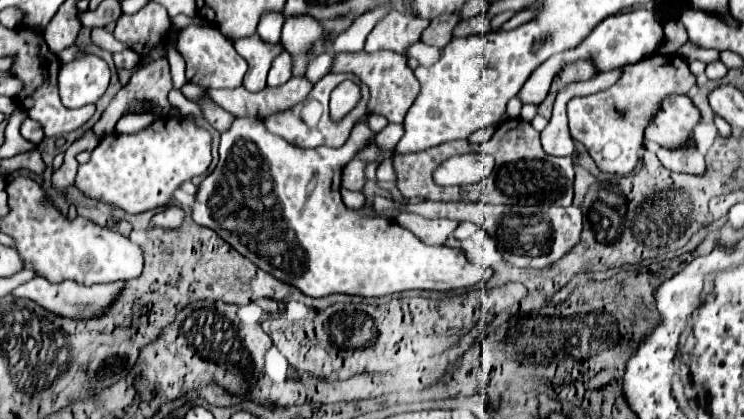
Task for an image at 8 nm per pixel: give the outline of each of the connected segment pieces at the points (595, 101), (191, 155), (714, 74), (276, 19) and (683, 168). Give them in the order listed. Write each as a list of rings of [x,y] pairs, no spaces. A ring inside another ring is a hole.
[[[655,54],[641,58],[635,64],[627,64],[621,70],[619,80],[609,90],[571,98],[567,102],[571,136],[587,148],[599,170],[609,174],[629,174],[639,162],[645,120],[653,116],[657,100],[663,100],[669,92],[687,94],[691,86],[695,86],[695,76],[689,72],[687,62],[679,54]]]
[[[165,118],[135,134],[105,136],[87,164],[79,166],[75,184],[87,196],[139,214],[169,204],[173,192],[193,176],[207,172],[211,164],[211,136],[189,118]]]
[[[719,60],[709,62],[707,68],[705,68],[705,74],[707,74],[709,80],[721,80],[721,78],[725,76],[725,72],[727,72],[727,68],[725,68],[725,64],[719,62]]]
[[[267,12],[267,18],[261,18],[257,24],[257,34],[265,42],[279,42],[281,40],[281,24],[283,24],[283,14],[281,12]]]
[[[695,144],[681,146],[681,148],[659,148],[657,158],[661,164],[673,172],[685,172],[685,174],[703,174],[705,172],[705,158],[697,150]]]

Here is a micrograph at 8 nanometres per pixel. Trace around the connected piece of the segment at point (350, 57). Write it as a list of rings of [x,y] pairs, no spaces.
[[[333,52],[331,72],[351,72],[369,88],[369,114],[381,114],[389,122],[403,122],[407,110],[419,94],[419,82],[407,66],[403,54],[397,52]]]

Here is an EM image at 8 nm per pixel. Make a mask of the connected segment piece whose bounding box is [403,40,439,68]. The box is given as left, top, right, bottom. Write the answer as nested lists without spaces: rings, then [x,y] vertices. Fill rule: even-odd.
[[[421,40],[415,42],[415,44],[411,44],[409,48],[405,48],[403,54],[409,56],[409,58],[415,58],[415,60],[417,60],[421,66],[425,66],[425,68],[433,66],[433,64],[439,60],[439,48],[429,46],[429,44],[423,44]]]

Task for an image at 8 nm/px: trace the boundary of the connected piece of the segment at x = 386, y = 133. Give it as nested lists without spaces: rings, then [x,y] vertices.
[[[389,124],[383,132],[375,136],[375,140],[385,148],[393,148],[401,140],[401,136],[403,136],[403,124]]]

